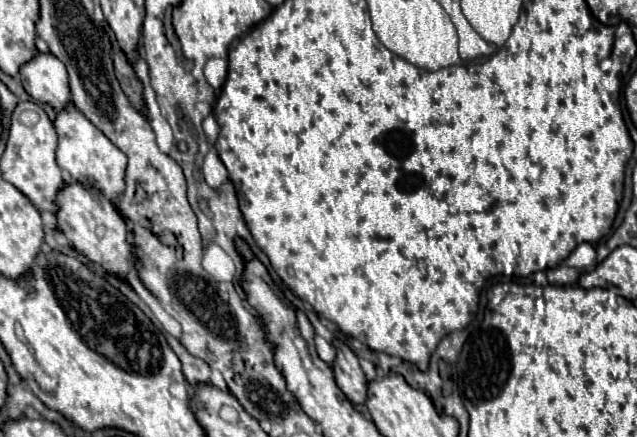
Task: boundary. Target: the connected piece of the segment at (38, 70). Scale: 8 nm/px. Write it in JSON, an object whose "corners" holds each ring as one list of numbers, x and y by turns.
{"corners":[[37,51,27,63,21,65,21,83,25,91,35,97,35,101,43,101,53,105,55,111,69,101,69,79,65,65,53,55]]}

